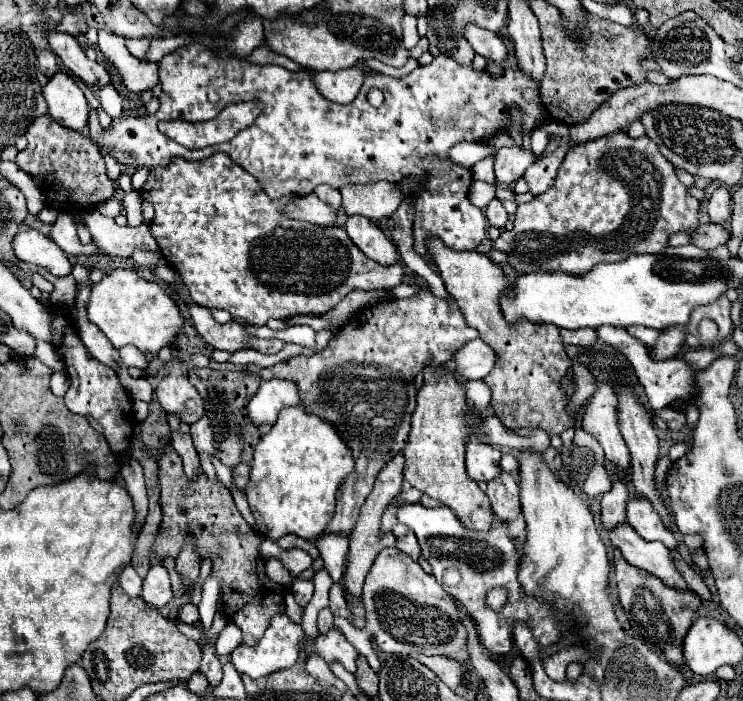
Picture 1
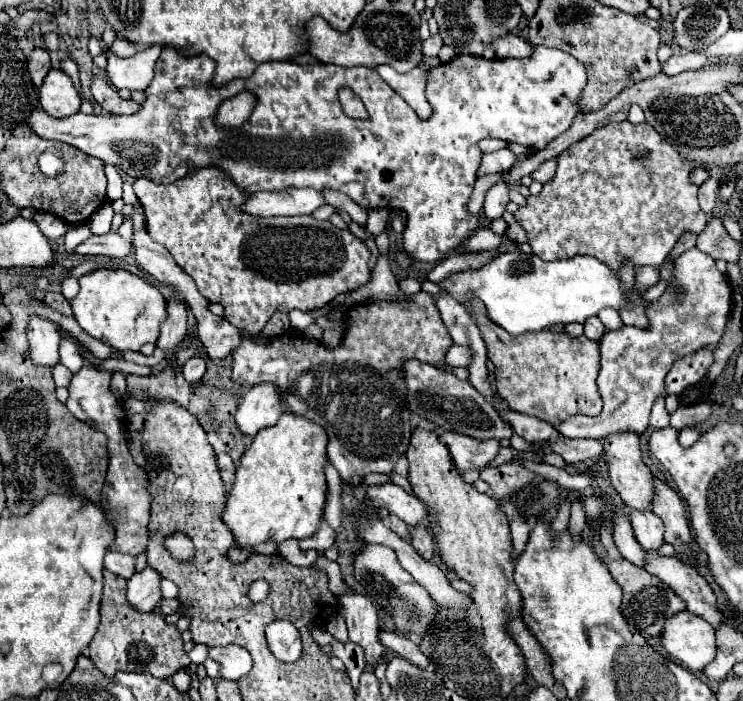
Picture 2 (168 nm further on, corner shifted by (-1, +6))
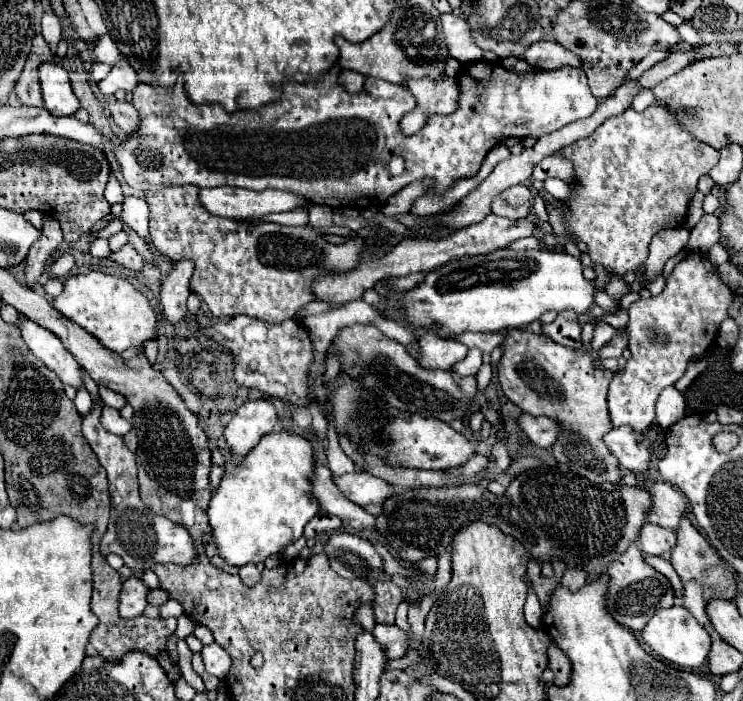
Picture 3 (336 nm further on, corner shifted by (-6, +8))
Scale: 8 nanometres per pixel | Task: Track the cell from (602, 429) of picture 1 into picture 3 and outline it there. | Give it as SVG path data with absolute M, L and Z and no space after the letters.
M645 480L643 488L651 494L651 506L645 512L647 522L675 530L679 518L685 514L685 496L667 482Z

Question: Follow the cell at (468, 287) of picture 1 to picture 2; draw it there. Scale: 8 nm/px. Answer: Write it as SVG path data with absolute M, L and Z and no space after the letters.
M476 306L476 326L486 342L488 360L494 364L496 392L500 400L514 412L536 416L544 422L556 426L558 422L576 416L598 416L602 412L602 398L598 392L598 372L600 372L600 348L598 342L586 336L570 338L564 332L528 332L520 338L512 338L500 326L492 326L484 318L484 310Z

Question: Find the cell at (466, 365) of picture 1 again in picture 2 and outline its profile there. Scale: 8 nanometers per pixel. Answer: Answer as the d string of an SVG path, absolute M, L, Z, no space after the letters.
M452 344L450 350L448 350L448 354L444 356L444 360L450 366L464 366L466 368L468 366L468 350L464 350L462 346Z

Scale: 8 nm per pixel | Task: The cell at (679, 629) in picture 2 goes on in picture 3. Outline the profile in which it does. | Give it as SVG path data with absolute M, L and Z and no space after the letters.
M673 606L667 610L657 610L651 622L641 630L643 642L649 644L657 654L667 658L681 668L699 668L711 650L711 636L705 626L701 626L693 614L689 614L683 606Z

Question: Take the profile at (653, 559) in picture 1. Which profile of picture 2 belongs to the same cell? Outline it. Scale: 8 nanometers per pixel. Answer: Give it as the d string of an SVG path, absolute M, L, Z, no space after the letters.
M648 552L646 570L664 580L664 584L686 602L686 608L692 614L702 616L714 628L726 622L710 584L688 562L680 562L676 556L658 556L658 552Z

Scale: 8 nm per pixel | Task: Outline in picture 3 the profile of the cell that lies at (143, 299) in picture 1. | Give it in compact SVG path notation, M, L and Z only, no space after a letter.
M97 270L75 274L65 280L65 290L53 300L53 306L119 354L131 346L141 346L147 340L157 340L157 314L149 304L149 298L129 280L119 276Z

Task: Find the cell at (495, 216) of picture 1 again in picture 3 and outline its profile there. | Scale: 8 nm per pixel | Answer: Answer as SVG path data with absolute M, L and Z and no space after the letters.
M511 186L509 190L501 192L493 200L491 208L493 208L493 214L497 214L497 216L517 220L517 218L525 218L529 214L531 200L533 200L533 194L527 186Z

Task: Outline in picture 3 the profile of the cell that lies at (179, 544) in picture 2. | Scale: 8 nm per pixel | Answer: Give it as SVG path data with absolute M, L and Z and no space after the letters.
M93 402L93 412L83 416L83 436L87 438L89 446L97 454L101 466L107 470L109 478L109 494L111 494L111 518L107 532L101 540L101 554L119 554L125 560L125 566L133 570L149 570L153 564L159 562L173 562L173 564L193 564L197 560L197 552L193 548L193 538L181 524L173 524L167 518L159 518L149 512L149 508L139 498L139 484L137 484L137 462L135 454L125 446L123 438L113 436L101 424L101 402Z

